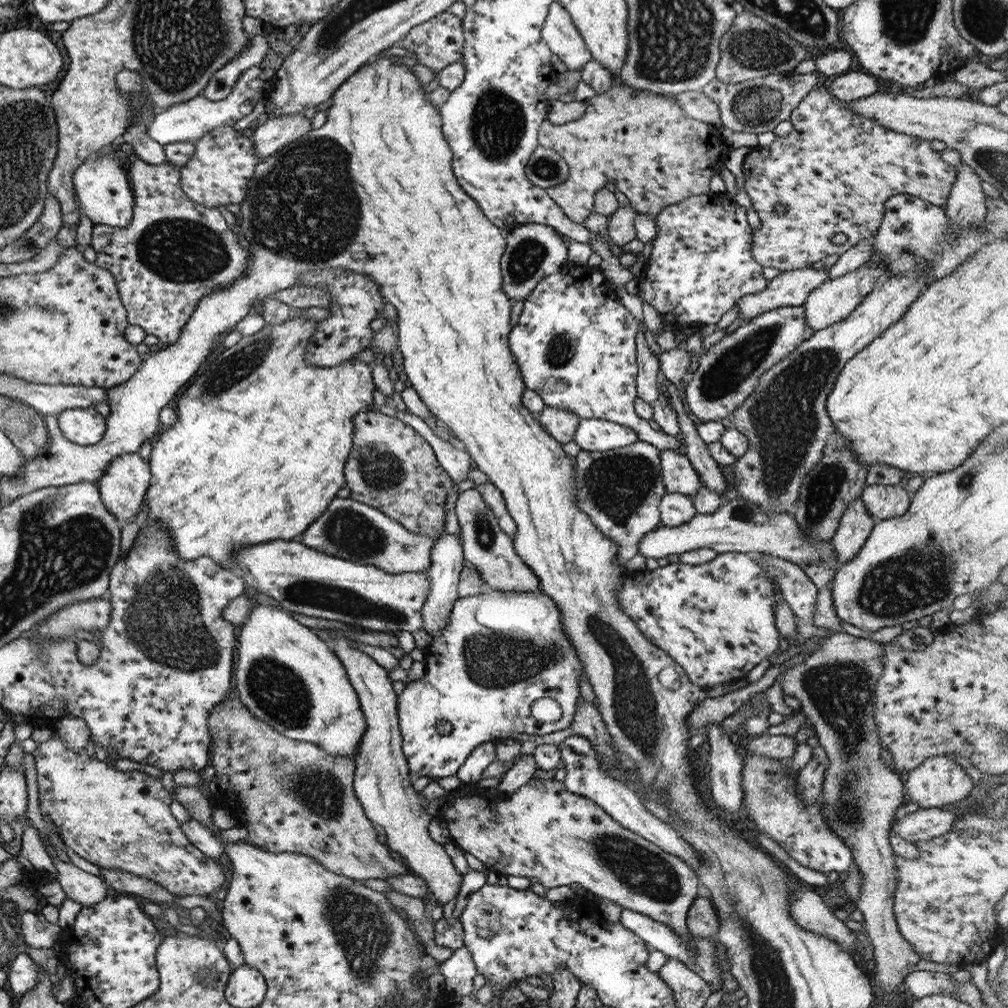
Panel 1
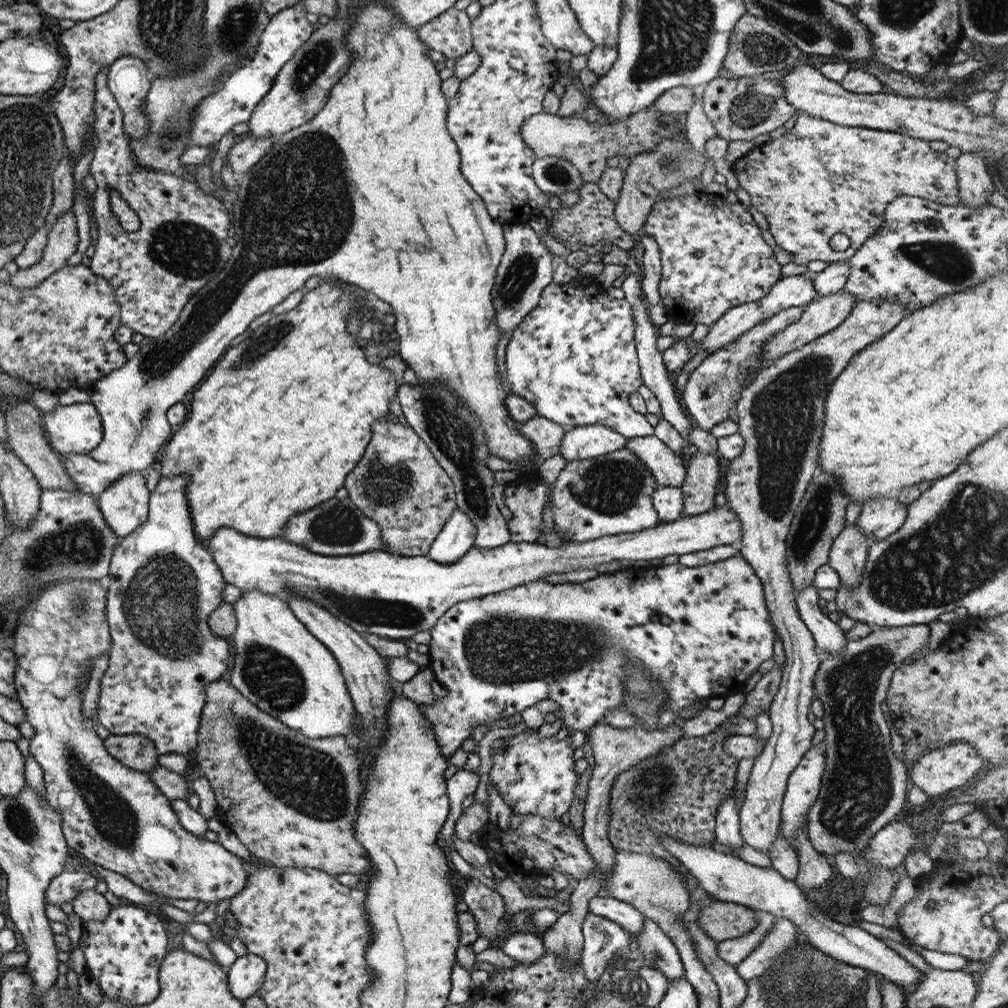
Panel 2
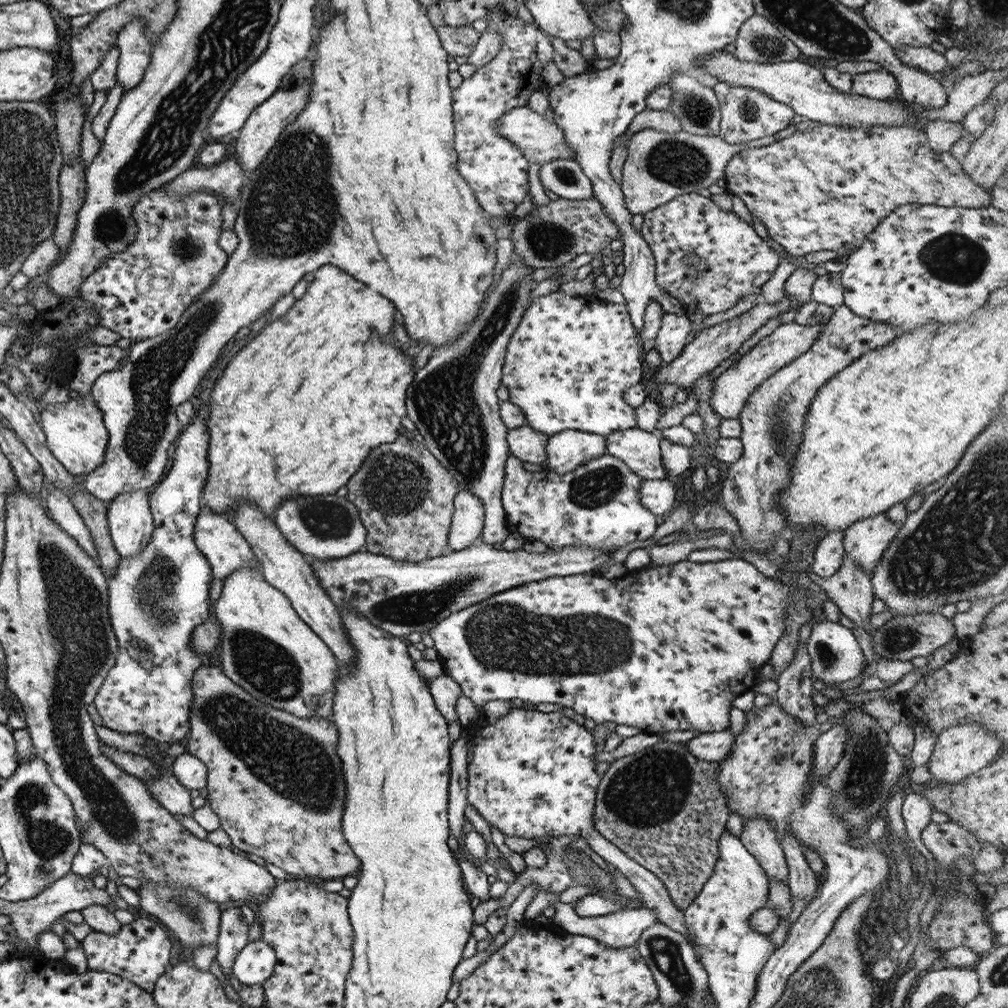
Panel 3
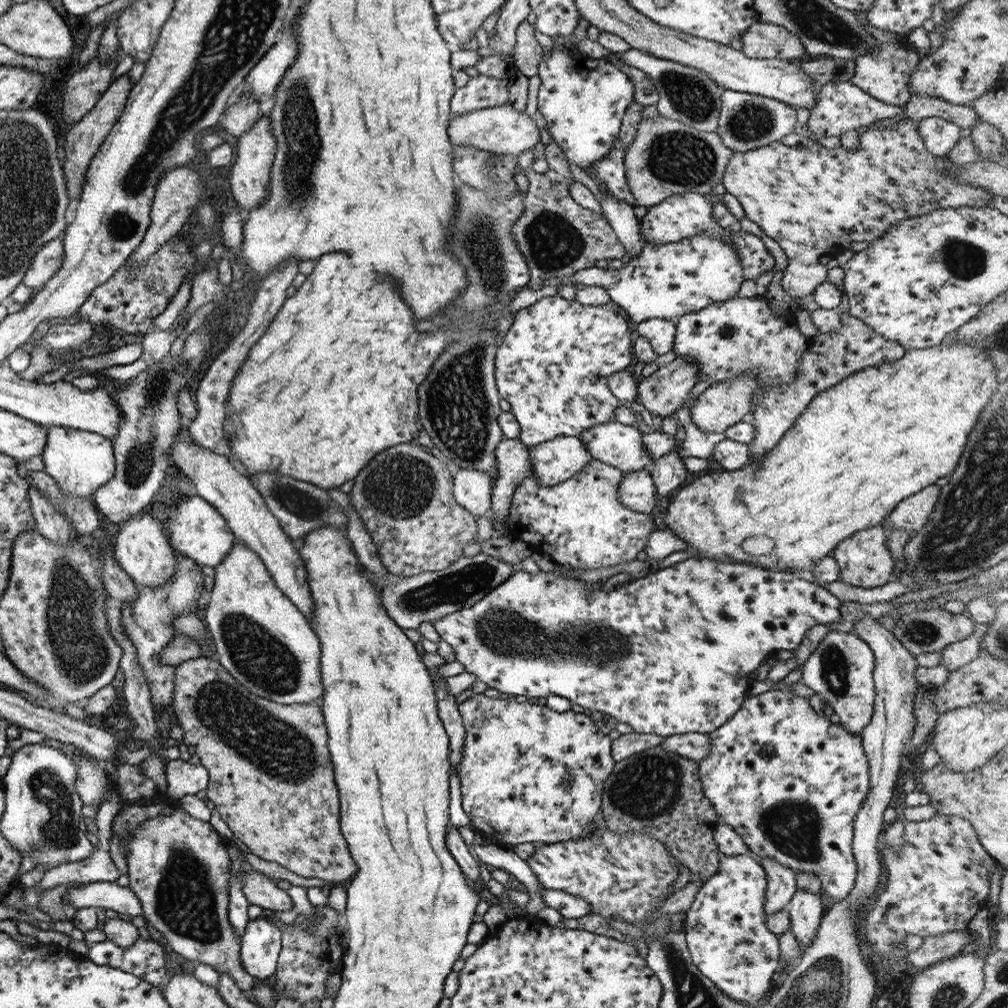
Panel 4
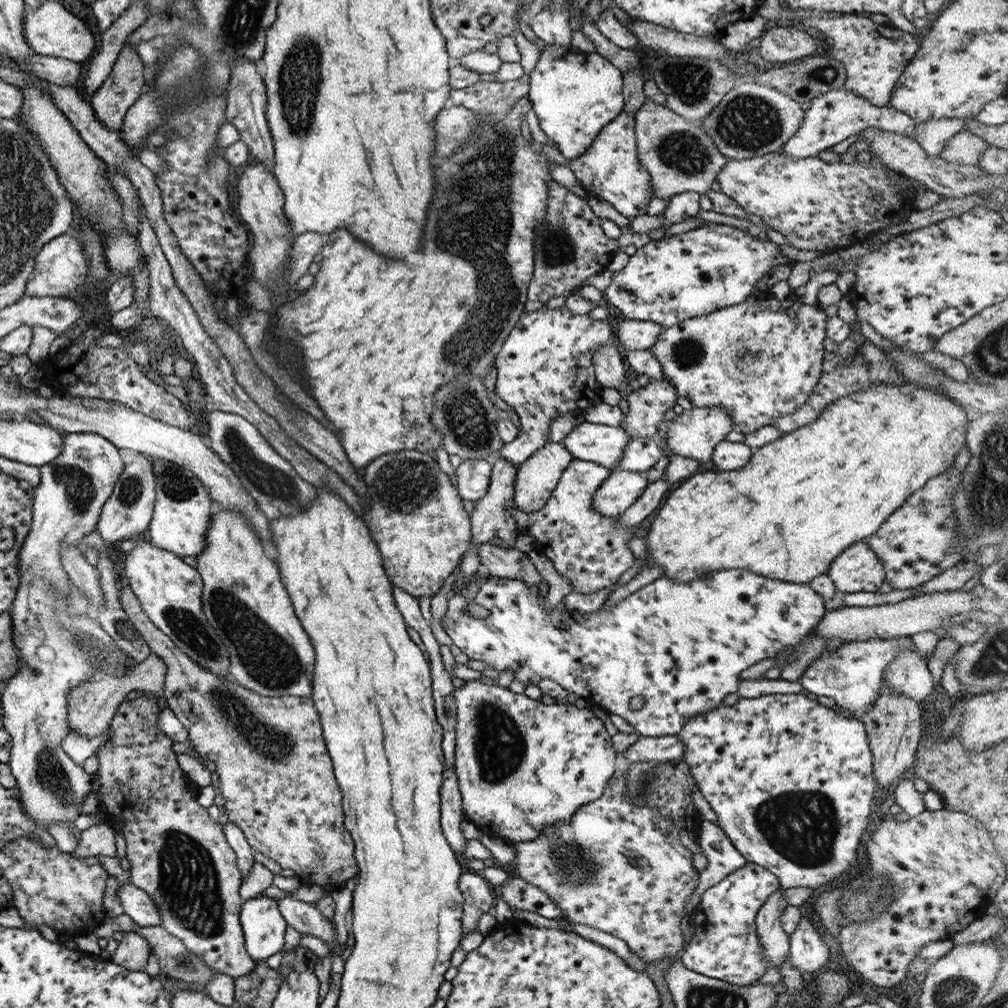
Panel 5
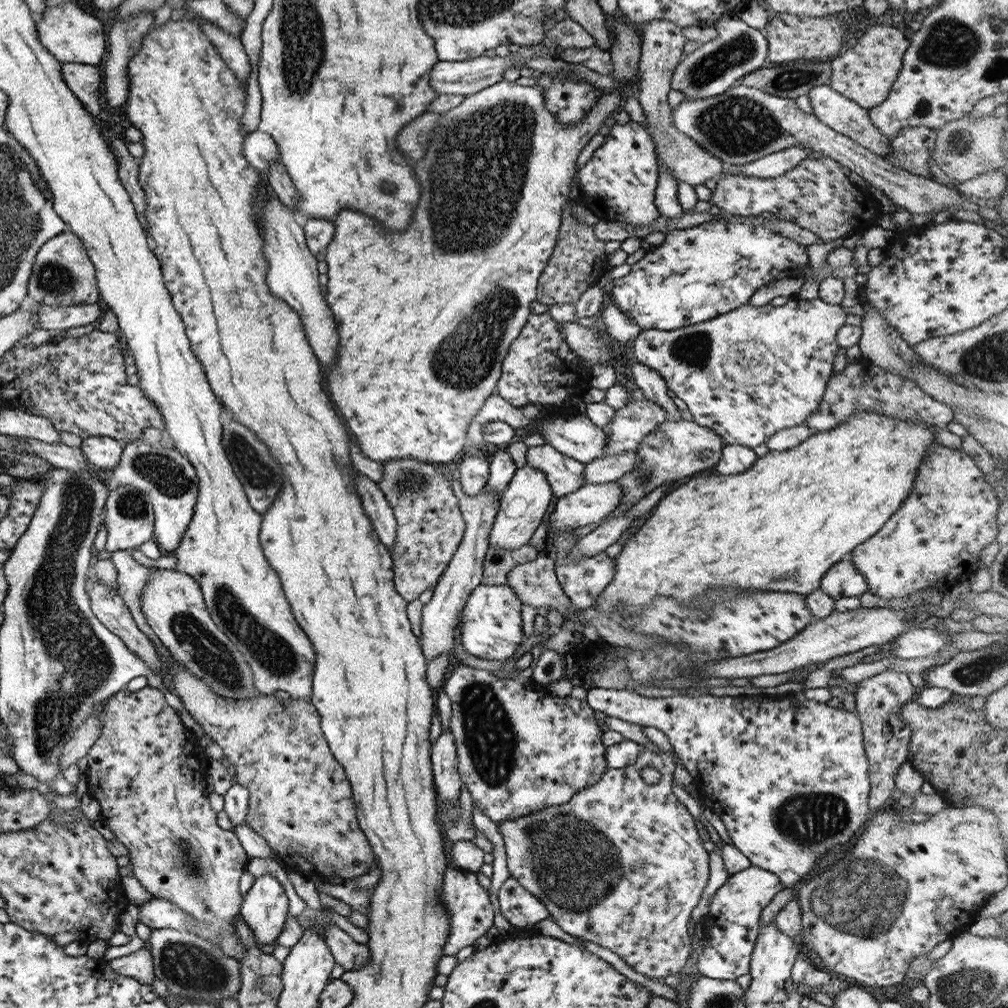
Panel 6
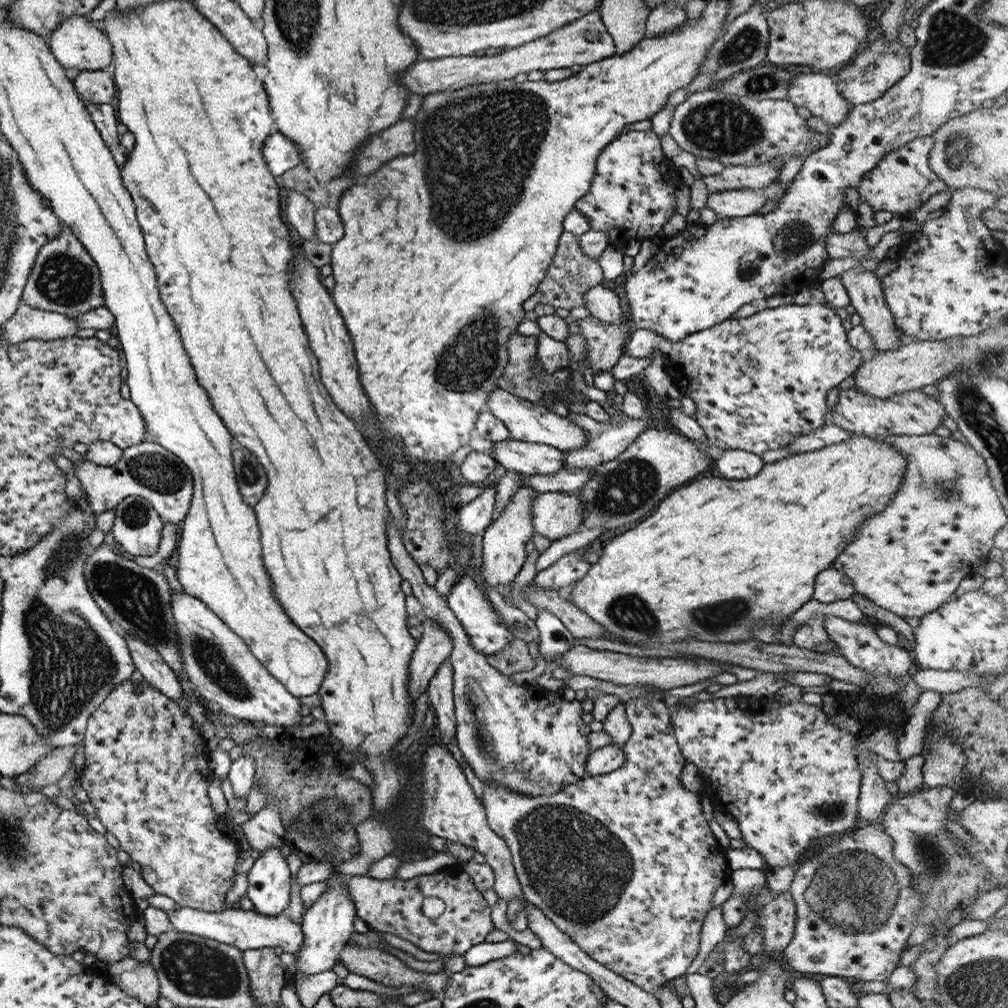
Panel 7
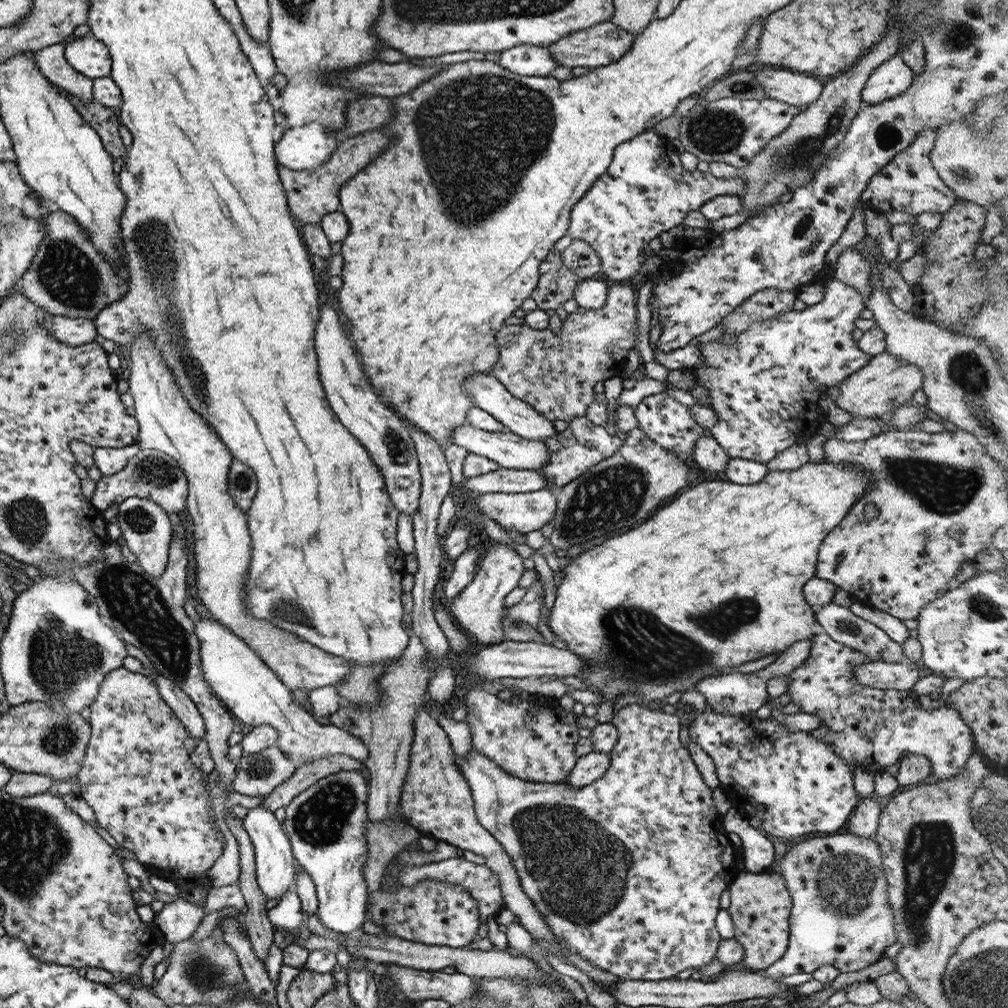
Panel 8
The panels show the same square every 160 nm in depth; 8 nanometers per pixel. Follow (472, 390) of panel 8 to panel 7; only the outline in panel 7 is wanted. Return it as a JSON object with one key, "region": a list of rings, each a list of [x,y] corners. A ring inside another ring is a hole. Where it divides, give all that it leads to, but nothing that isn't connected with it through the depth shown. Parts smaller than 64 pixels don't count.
{"region":[[[495,387],[487,395],[486,408],[505,425],[513,440],[549,445],[563,453],[584,445],[586,436],[580,426],[569,422],[566,417],[559,417],[548,407],[533,404],[500,388]]]}

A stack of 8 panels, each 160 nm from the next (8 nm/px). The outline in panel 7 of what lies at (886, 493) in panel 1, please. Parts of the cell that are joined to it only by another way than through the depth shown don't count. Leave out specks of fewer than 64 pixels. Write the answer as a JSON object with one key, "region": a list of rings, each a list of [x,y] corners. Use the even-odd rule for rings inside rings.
{"region":[[[829,567],[815,575],[811,599],[829,604],[836,600],[849,599],[853,593],[850,578]]]}

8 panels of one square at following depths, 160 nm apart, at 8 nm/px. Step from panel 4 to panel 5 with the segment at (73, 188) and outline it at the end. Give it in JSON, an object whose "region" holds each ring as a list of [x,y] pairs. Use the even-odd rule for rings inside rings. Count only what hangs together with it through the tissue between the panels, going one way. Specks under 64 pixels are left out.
{"region":[[[127,43],[121,48],[119,56],[117,56],[117,59],[110,67],[111,72],[103,80],[103,84],[90,96],[88,103],[96,114],[97,120],[100,120],[107,128],[117,132],[122,124],[126,110],[137,100],[146,83],[143,80],[141,59],[139,59],[134,48],[131,48]]]}

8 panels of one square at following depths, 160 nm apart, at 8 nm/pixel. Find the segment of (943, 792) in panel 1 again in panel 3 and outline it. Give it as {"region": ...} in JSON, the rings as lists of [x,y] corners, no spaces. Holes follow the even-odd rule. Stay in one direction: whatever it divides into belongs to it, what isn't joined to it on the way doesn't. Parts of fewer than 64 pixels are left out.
{"region":[[[961,723],[936,734],[933,750],[926,762],[931,782],[957,783],[987,766],[1002,751],[1002,742],[983,725]]]}

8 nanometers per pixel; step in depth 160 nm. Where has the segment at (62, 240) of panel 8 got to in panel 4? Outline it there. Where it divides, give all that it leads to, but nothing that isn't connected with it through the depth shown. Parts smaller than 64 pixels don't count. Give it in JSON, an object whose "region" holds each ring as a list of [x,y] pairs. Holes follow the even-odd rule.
{"region":[[[62,239],[46,242],[35,254],[22,278],[23,286],[39,291],[61,266],[64,257]]]}

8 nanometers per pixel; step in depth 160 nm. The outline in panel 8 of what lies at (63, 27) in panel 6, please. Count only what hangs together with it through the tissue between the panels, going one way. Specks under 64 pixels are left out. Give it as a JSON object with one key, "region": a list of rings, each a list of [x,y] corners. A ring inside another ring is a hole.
{"region":[[[87,34],[85,37],[75,37],[64,41],[62,56],[75,72],[91,80],[109,77],[110,55],[99,40]]]}

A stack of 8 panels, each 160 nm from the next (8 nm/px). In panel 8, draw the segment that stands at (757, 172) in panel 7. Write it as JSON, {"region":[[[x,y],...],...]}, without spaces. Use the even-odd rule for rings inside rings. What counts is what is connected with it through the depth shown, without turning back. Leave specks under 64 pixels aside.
{"region":[[[647,130],[615,146],[609,167],[571,207],[567,233],[572,241],[582,240],[595,251],[600,259],[598,276],[601,279],[607,283],[621,281],[624,278],[632,279],[645,262],[643,248],[651,238],[657,237],[660,232],[681,225],[689,210],[698,210],[710,198],[722,194],[741,194],[743,189],[744,182],[740,177],[715,178],[709,171],[699,172],[694,169],[689,172],[683,169],[669,141],[653,130]]]}

